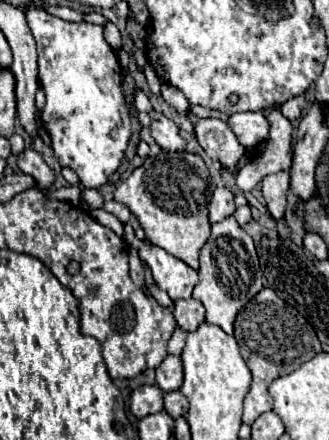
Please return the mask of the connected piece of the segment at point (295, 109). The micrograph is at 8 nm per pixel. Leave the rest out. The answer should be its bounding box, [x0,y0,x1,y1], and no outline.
[281,96,305,120]

